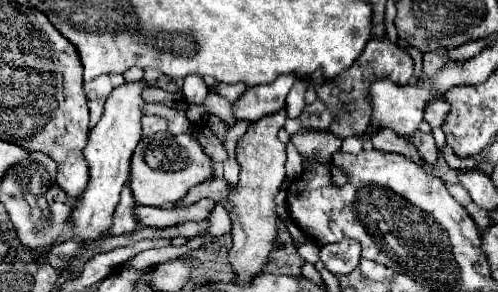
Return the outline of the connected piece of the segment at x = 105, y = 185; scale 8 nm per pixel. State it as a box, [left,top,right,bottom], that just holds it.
[72,80,152,242]

